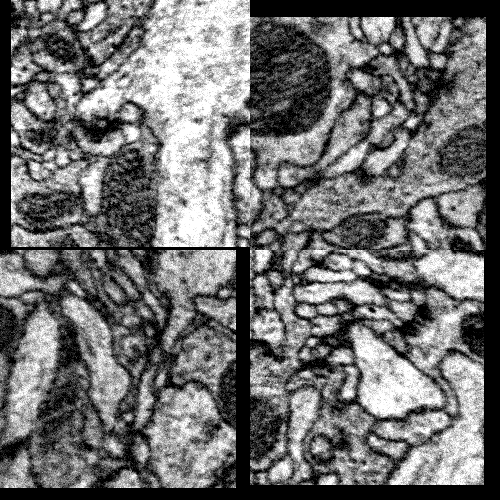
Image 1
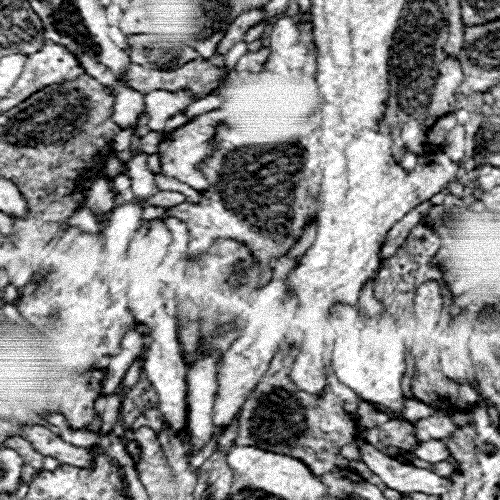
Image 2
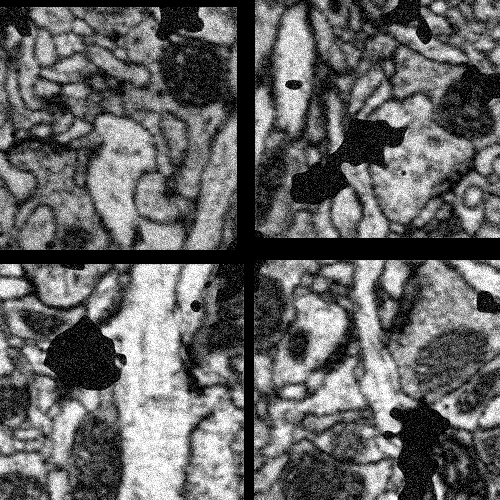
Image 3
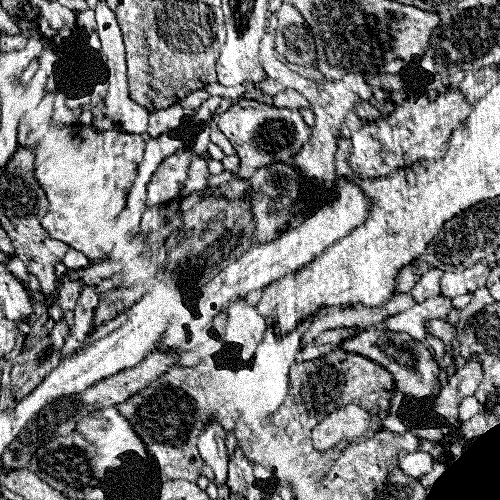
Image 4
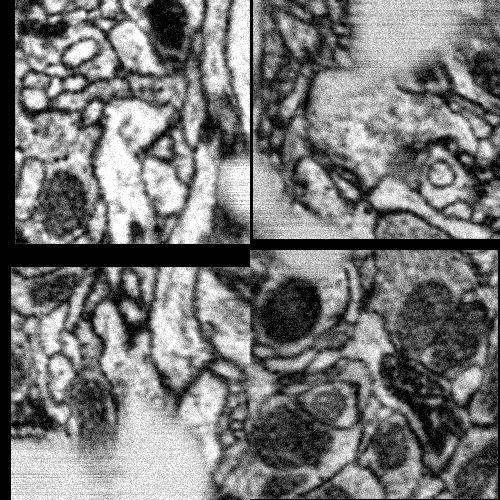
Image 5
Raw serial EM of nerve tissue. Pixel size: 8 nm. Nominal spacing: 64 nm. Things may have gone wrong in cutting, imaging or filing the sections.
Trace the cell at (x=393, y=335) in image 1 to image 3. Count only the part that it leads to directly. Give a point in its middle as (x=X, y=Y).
(x=105, y=102)

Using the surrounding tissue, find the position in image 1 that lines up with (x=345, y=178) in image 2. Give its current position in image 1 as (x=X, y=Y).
(x=205, y=80)

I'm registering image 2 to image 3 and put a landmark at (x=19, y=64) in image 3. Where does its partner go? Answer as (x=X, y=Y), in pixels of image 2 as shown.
(x=460, y=497)

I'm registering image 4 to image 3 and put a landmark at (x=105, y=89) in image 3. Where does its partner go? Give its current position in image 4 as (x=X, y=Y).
(x=239, y=463)

